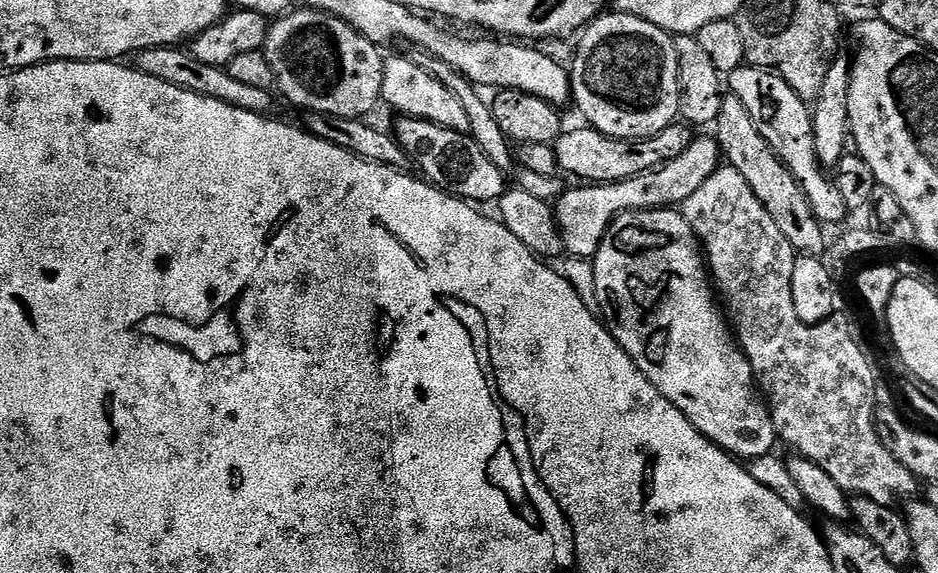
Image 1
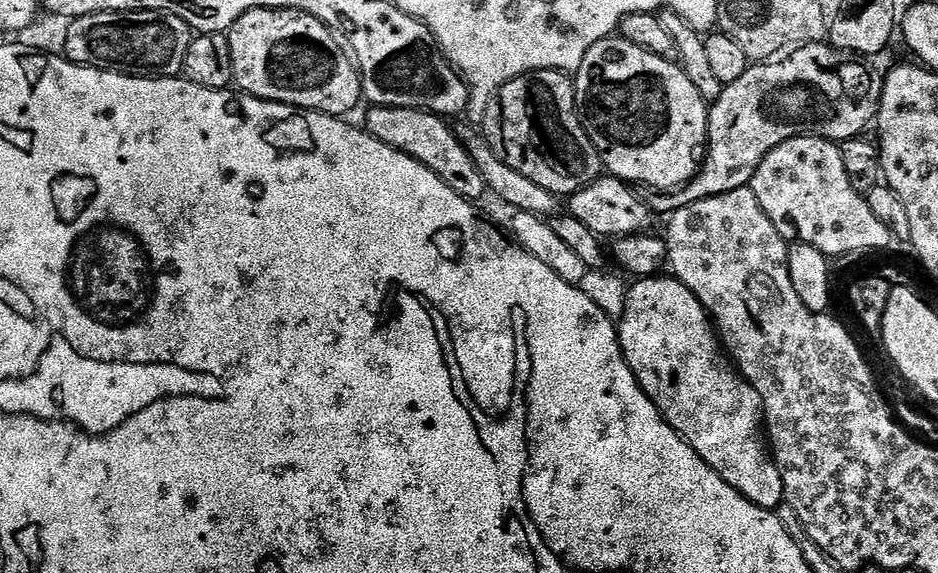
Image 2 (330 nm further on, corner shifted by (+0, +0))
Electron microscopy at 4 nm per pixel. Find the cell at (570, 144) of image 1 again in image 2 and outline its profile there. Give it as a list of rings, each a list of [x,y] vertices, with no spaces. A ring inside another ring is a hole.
[[[827,42],[806,44],[783,58],[753,63],[738,82],[725,84],[718,99],[711,101],[706,151],[692,181],[675,190],[649,191],[646,196],[648,209],[657,217],[667,218],[682,210],[682,206],[702,202],[702,198],[714,198],[718,194],[730,194],[730,190],[749,187],[766,154],[795,136],[820,136],[823,140],[839,142],[861,135],[865,131],[863,128],[875,121],[876,106],[880,102],[878,80],[864,64],[867,63],[863,59],[839,52]]]

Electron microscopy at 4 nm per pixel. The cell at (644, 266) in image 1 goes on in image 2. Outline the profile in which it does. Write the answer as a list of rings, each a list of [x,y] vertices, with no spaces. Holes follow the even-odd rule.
[[[671,274],[646,276],[627,289],[624,315],[618,320],[620,348],[642,390],[663,414],[664,420],[734,490],[763,508],[779,509],[784,503],[784,487],[778,466],[766,443],[764,407],[754,386],[740,375],[722,351],[712,317],[694,294]]]

